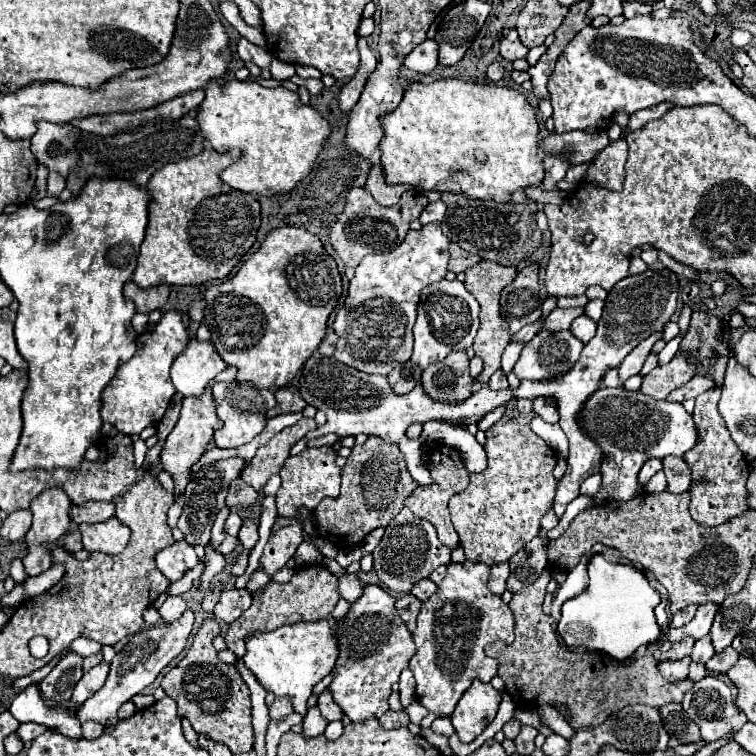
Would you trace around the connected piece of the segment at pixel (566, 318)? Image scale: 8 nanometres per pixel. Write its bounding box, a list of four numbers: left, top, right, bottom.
[540,308,584,332]

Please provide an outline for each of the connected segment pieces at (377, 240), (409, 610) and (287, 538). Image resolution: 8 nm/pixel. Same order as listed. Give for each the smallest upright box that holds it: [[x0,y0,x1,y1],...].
[[330,188,428,268],[396,594,422,632],[260,526,302,578]]

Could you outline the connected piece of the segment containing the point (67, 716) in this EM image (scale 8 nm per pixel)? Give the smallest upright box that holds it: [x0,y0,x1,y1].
[10,684,80,738]

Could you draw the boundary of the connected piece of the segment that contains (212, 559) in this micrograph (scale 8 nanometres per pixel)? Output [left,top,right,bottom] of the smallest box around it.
[198,544,226,590]

